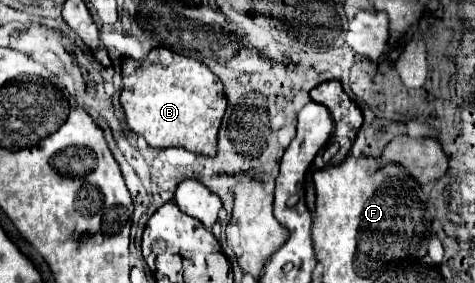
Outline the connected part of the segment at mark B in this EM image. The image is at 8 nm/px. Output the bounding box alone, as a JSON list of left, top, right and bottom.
[122,47,228,157]

